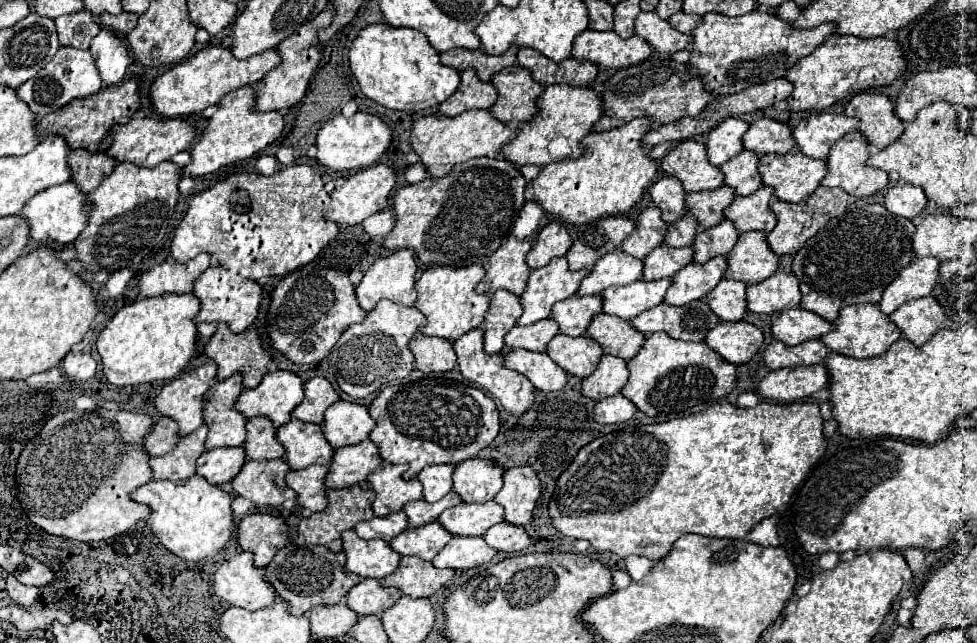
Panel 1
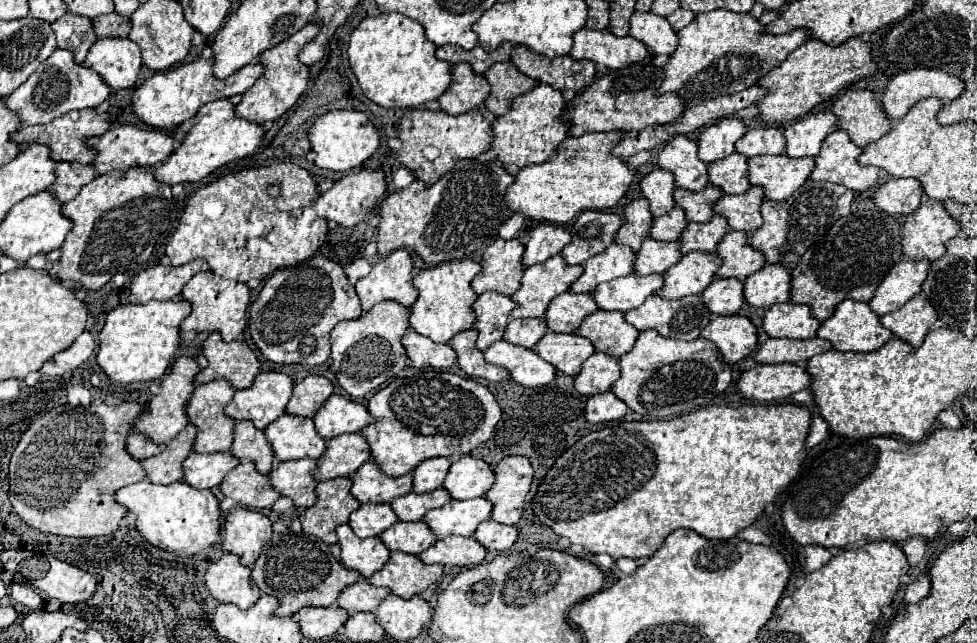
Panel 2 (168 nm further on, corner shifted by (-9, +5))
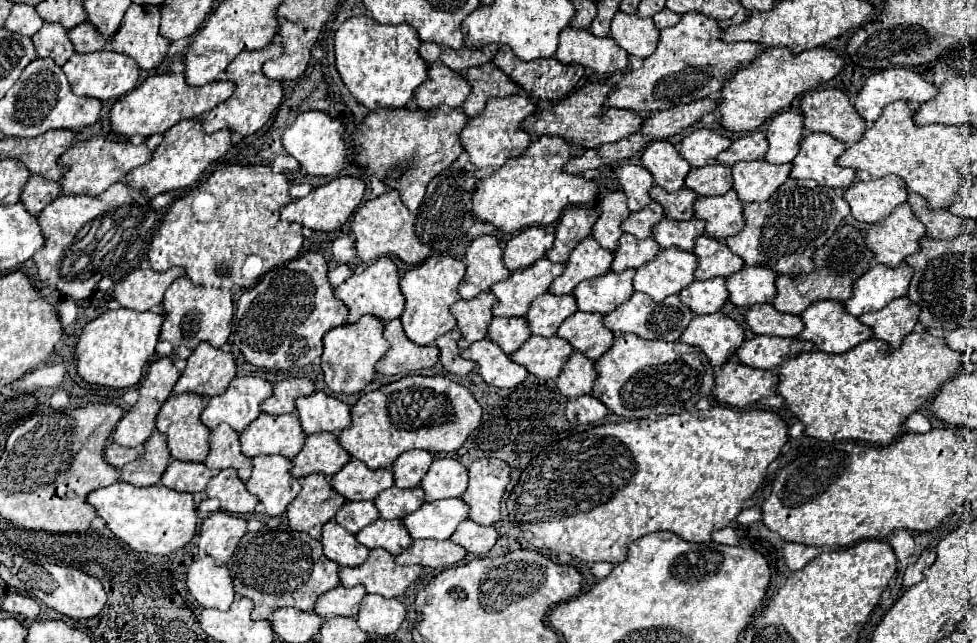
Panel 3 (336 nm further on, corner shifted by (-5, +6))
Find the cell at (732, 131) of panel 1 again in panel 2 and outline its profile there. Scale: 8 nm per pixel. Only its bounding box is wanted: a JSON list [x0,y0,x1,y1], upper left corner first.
[700,117,746,163]

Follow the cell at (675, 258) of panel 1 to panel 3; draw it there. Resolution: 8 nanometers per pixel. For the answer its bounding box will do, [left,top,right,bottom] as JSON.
[610,234,658,272]

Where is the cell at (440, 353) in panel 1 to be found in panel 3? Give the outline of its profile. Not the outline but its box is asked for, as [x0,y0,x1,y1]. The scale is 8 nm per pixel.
[376,318,438,376]

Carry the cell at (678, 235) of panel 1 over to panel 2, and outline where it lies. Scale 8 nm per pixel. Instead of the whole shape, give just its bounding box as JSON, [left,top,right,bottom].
[652,207,688,241]

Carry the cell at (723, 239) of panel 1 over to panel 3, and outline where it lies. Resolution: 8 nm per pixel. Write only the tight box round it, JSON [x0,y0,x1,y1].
[652,218,704,250]

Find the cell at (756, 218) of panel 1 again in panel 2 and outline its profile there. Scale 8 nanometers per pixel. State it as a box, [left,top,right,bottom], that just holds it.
[714,187,764,231]

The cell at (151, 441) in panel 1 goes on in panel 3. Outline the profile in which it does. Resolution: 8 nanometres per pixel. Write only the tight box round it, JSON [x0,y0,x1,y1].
[104,442,144,468]

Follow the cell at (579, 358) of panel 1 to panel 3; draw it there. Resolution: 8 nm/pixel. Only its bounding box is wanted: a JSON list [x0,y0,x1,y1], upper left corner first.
[510,336,572,378]

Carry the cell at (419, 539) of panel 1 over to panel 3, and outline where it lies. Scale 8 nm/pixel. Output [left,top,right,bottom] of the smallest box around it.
[356,520,412,554]

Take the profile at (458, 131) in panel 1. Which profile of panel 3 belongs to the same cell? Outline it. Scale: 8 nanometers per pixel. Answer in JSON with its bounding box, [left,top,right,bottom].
[350,106,468,212]

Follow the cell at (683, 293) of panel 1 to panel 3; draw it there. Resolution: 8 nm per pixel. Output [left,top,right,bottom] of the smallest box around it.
[634,250,698,302]

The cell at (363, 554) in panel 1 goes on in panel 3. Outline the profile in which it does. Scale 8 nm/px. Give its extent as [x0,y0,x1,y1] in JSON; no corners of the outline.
[320,520,370,566]

